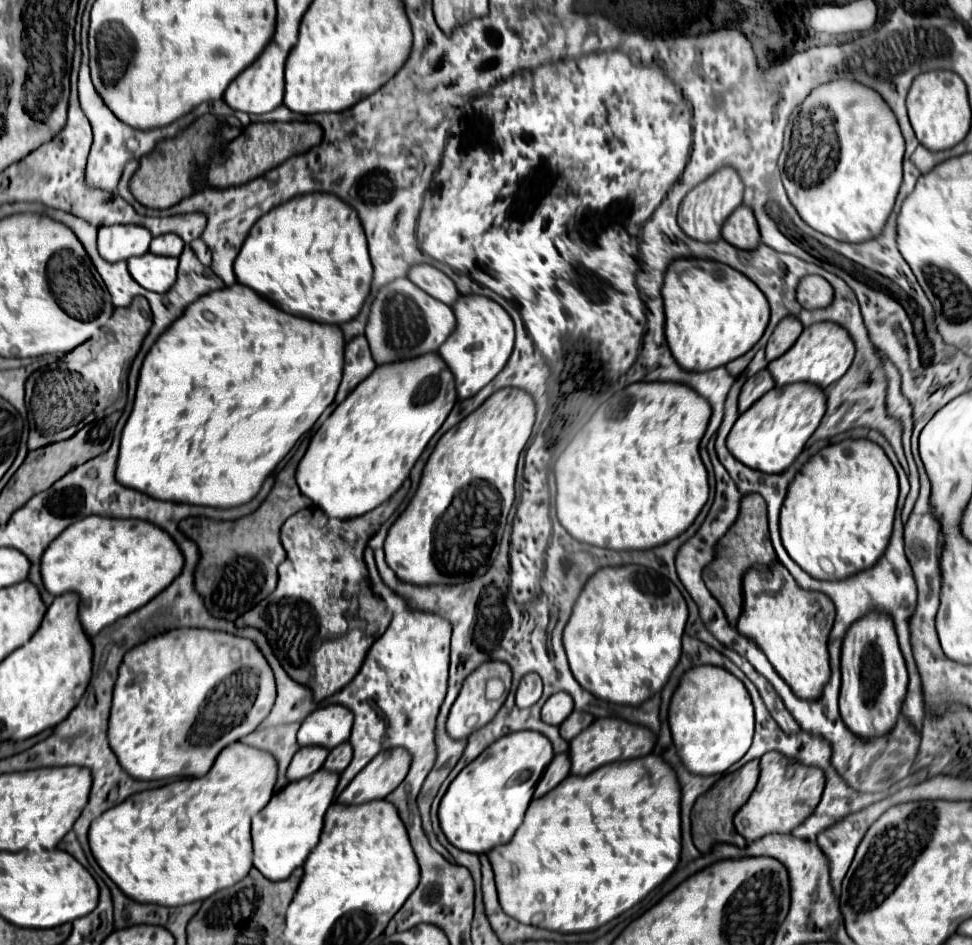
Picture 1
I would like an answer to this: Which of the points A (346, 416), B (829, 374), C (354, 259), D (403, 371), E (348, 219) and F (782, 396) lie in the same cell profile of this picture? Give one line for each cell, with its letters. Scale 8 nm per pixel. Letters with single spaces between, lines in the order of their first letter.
A D
B
C E
F

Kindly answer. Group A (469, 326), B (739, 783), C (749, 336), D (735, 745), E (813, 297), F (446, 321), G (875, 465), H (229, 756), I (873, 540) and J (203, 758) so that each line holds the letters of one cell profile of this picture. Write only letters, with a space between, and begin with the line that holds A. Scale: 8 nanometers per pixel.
A
B
C
D
E
F
G I
H
J

